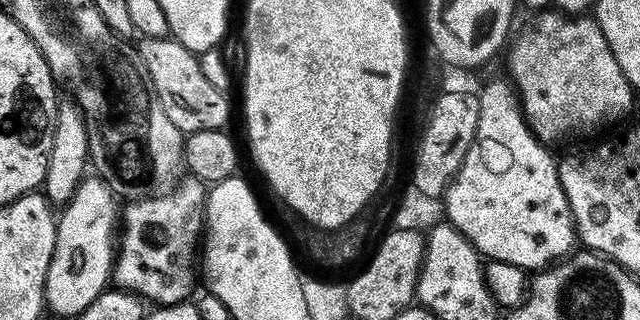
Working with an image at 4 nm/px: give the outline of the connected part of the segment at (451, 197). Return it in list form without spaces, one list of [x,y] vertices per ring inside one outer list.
[[[507,78],[486,84],[479,88],[478,94],[480,112],[476,136],[455,179],[442,196],[447,222],[458,228],[485,260],[518,265],[528,273],[547,269],[565,258],[578,243],[570,205],[566,193],[562,193],[562,181],[558,181],[557,156],[552,156],[548,152],[551,150],[532,132],[524,117],[520,96]]]

